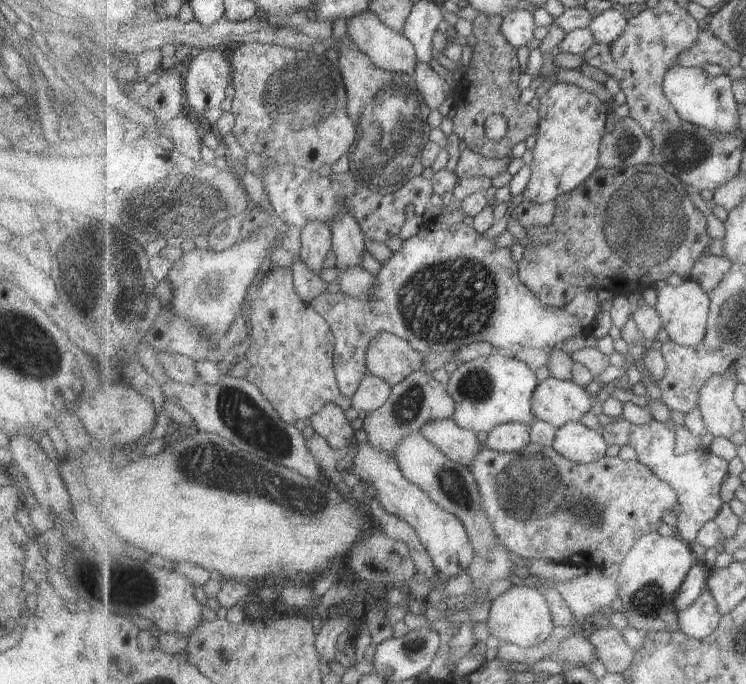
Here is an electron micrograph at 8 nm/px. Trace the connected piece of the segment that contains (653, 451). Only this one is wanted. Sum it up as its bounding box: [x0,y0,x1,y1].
[600,416,730,543]

